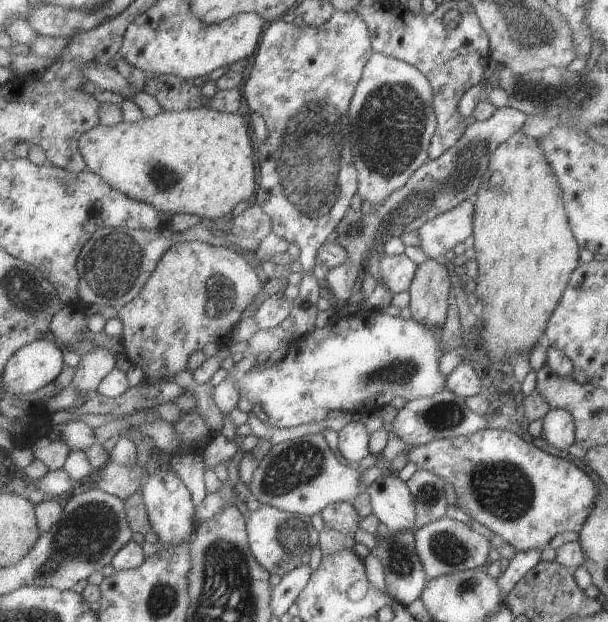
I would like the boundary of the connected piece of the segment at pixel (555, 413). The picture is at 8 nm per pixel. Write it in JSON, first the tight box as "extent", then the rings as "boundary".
{"extent":[542,408,574,451],"boundary":[[[552,408],[543,417],[542,436],[546,444],[557,451],[567,449],[574,441],[574,420],[560,408]]]}

